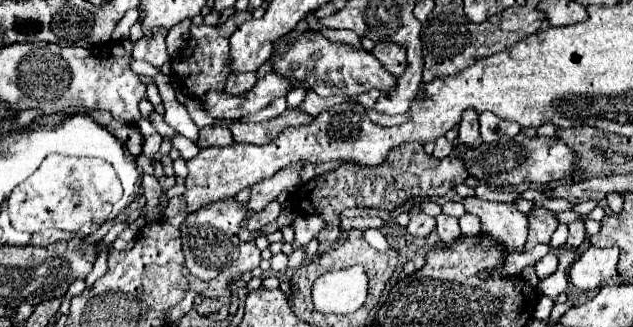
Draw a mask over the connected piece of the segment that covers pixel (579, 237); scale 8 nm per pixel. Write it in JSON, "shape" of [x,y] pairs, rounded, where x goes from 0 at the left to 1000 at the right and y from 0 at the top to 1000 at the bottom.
{"shape":[[[902,679],[899,685],[899,728],[896,728],[896,758],[915,765],[915,752],[924,740],[924,691],[921,679]]]}

